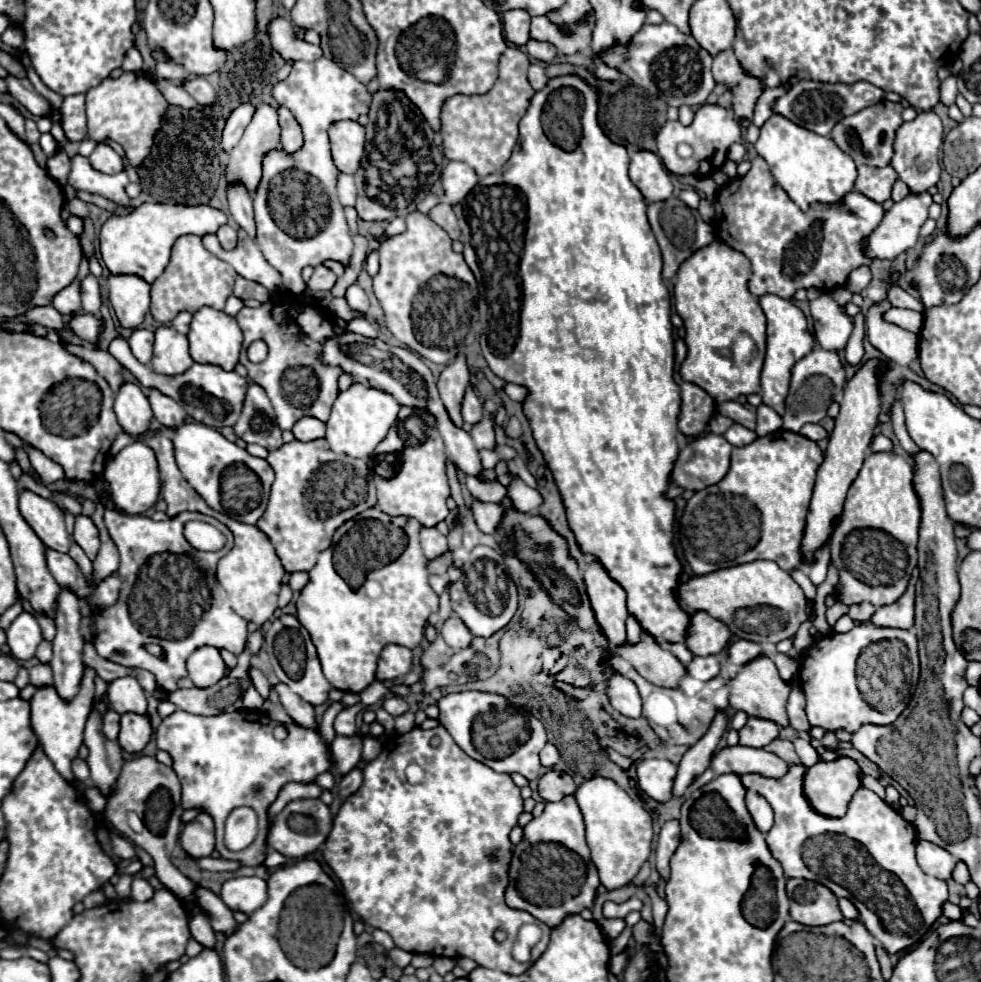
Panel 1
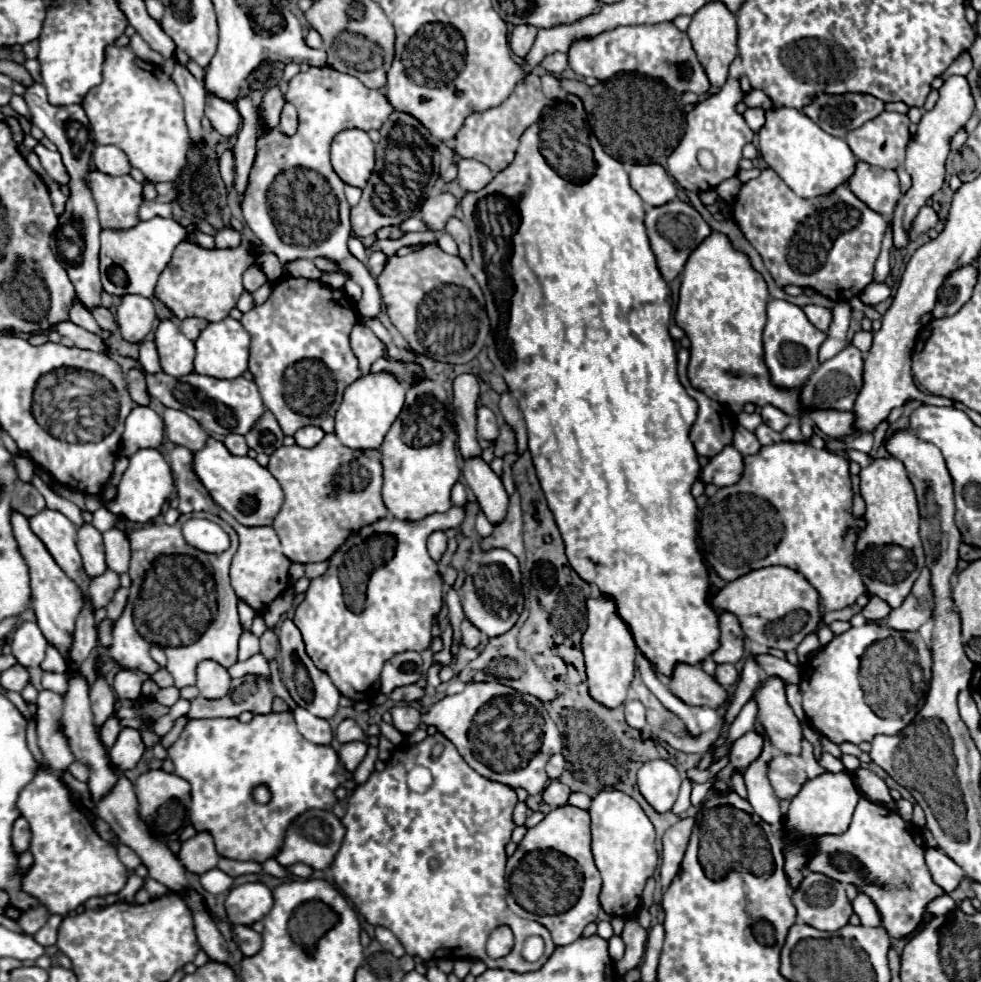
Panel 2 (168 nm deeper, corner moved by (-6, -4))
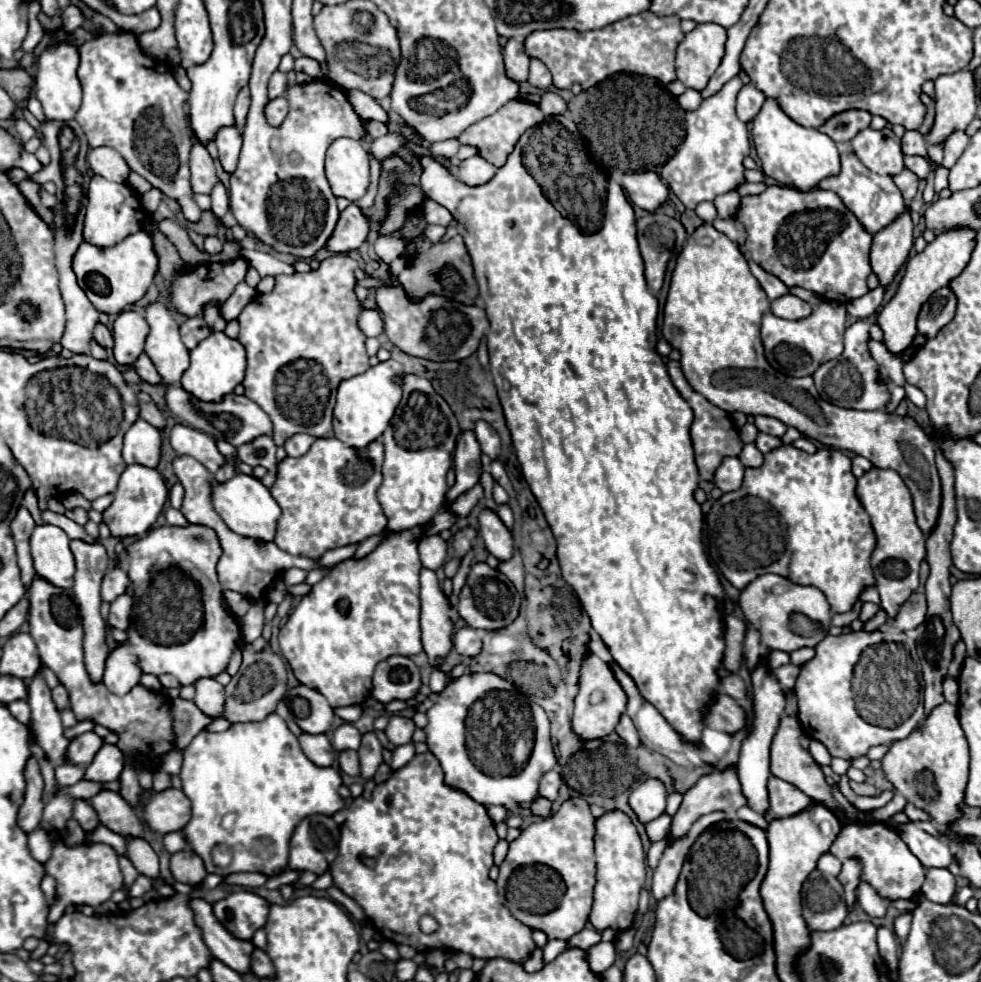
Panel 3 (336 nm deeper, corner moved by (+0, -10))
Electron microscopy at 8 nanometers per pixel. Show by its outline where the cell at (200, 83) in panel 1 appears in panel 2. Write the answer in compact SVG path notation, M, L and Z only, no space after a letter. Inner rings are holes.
M208 93L206 95L206 117L210 119L212 127L224 135L224 137L232 137L238 129L238 123L240 123L240 115L238 111L234 109L232 103L216 97L214 93Z

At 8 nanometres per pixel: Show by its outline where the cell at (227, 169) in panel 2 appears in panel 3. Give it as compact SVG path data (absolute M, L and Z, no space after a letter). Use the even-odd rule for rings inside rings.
M218 183L214 187L214 191L210 193L210 197L212 197L212 213L214 213L214 217L222 219L224 213L228 211L228 193L226 193L224 185Z

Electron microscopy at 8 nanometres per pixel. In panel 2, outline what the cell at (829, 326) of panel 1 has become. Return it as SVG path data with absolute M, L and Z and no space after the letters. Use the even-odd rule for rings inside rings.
M806 305L804 307L806 317L810 319L810 323L820 329L820 331L828 331L830 323L832 323L832 309L820 307L820 305Z

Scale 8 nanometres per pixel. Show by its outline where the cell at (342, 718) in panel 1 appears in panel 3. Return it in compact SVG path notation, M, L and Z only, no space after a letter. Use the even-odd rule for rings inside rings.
M344 723L340 725L336 731L334 731L334 739L332 739L332 745L336 751L346 751L346 749L358 749L360 747L360 731L350 725L350 723Z

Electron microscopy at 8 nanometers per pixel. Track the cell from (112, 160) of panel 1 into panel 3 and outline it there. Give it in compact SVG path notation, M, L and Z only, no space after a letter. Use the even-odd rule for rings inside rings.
M112 147L90 149L88 151L88 163L90 163L90 169L96 175L102 175L102 177L106 177L110 181L116 181L116 183L126 183L128 181L130 167L126 169L124 157Z

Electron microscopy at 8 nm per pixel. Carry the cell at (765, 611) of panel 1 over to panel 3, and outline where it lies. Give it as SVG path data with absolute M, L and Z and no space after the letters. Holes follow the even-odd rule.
M764 573L756 577L740 595L740 607L746 621L762 633L764 649L792 653L802 647L816 647L832 625L832 611L826 595L816 587L796 585L780 575Z

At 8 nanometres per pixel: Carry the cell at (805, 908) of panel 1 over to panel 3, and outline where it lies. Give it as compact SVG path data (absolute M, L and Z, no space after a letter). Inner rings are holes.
M814 869L802 887L804 919L812 931L838 929L846 919L844 889L836 877L826 879L822 871Z

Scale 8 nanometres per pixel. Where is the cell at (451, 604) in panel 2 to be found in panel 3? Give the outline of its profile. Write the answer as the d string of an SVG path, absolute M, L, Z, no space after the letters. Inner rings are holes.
M436 667L434 673L432 673L432 677L430 677L430 689L432 689L432 693L442 693L444 687L446 687L446 673L442 673Z

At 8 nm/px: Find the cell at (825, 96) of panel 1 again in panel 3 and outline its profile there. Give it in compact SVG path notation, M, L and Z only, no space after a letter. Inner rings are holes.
M844 111L840 115L834 115L832 119L828 119L820 131L826 133L834 143L846 143L850 141L856 133L860 133L864 127L870 125L872 115L868 111Z

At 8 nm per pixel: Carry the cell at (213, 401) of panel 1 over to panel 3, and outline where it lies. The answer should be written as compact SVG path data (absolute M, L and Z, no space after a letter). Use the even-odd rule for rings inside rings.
M172 385L166 391L166 403L168 403L168 409L172 411L172 415L182 419L186 425L190 425L214 439L224 439L224 441L232 443L234 447L240 447L242 443L250 443L252 439L256 439L260 435L272 435L272 421L246 395L230 393L220 403L204 403L204 401L194 399L180 385ZM224 417L230 417L230 419L224 419Z

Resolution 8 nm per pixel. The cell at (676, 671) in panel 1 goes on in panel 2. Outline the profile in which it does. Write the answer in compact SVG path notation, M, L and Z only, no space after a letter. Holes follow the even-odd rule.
M678 663L668 679L668 689L680 697L684 703L690 705L706 705L716 709L720 703L726 701L728 693L716 679L704 673L698 665Z

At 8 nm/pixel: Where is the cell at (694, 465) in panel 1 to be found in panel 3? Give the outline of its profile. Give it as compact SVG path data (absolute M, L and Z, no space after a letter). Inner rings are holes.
M728 457L722 461L722 465L716 469L714 485L720 487L724 493L736 491L742 485L744 479L744 465L738 461L738 457Z

